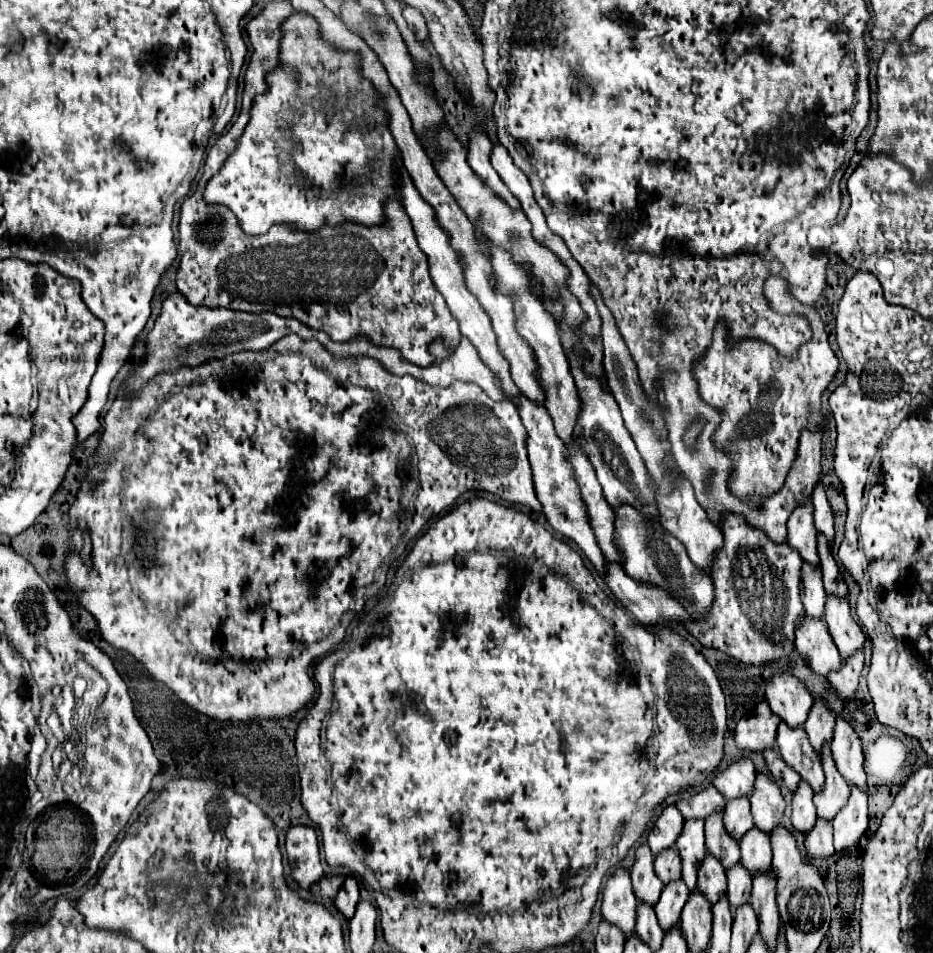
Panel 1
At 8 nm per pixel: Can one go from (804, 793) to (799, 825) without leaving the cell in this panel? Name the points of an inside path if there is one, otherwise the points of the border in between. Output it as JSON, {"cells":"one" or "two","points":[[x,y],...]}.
{"cells":"one","points":[[804,816]]}

